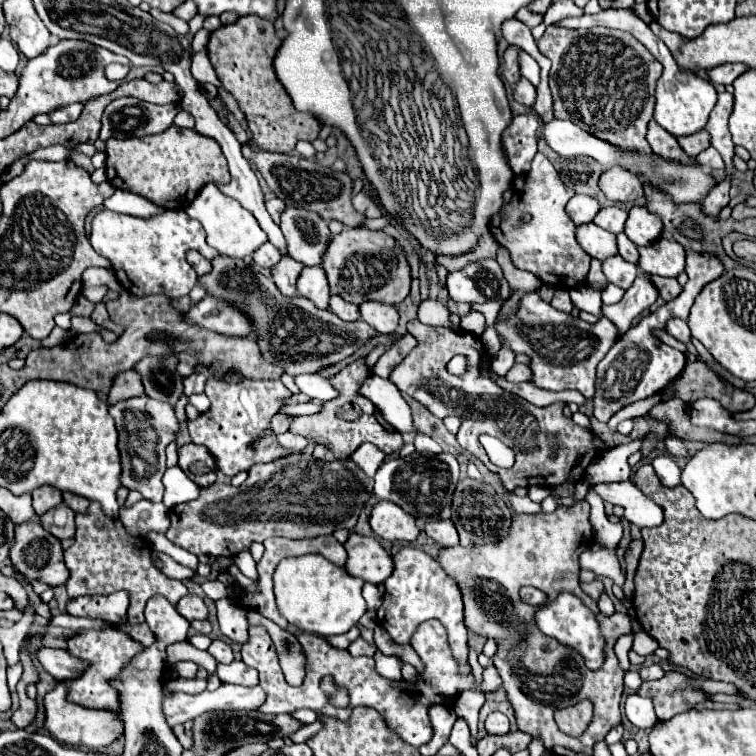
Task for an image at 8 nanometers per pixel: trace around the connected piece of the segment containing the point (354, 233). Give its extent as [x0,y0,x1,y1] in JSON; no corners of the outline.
[321,227,411,305]

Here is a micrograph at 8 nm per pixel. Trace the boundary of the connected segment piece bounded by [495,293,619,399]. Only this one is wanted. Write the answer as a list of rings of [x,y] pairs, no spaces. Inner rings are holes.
[[[529,293],[521,297],[519,311],[509,315],[507,321],[497,323],[495,329],[501,341],[509,345],[515,353],[525,353],[531,357],[533,385],[551,391],[577,389],[589,399],[595,393],[595,369],[613,347],[613,343],[619,339],[619,329],[607,317],[601,317],[595,325],[589,325],[579,317],[553,309],[547,301],[539,297],[539,293]]]

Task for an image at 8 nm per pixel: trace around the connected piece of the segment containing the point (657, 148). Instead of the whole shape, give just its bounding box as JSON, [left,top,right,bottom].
[647,119,693,161]

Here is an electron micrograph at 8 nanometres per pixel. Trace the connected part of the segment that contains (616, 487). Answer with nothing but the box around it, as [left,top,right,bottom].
[591,481,663,527]

